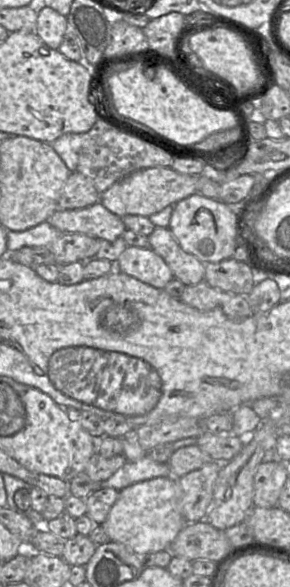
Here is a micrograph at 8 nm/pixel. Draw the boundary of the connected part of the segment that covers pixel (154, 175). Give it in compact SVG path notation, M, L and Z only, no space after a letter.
M151 167L137 170L114 183L100 195L100 202L112 213L149 217L168 205L198 193L199 175L182 174L172 167Z

